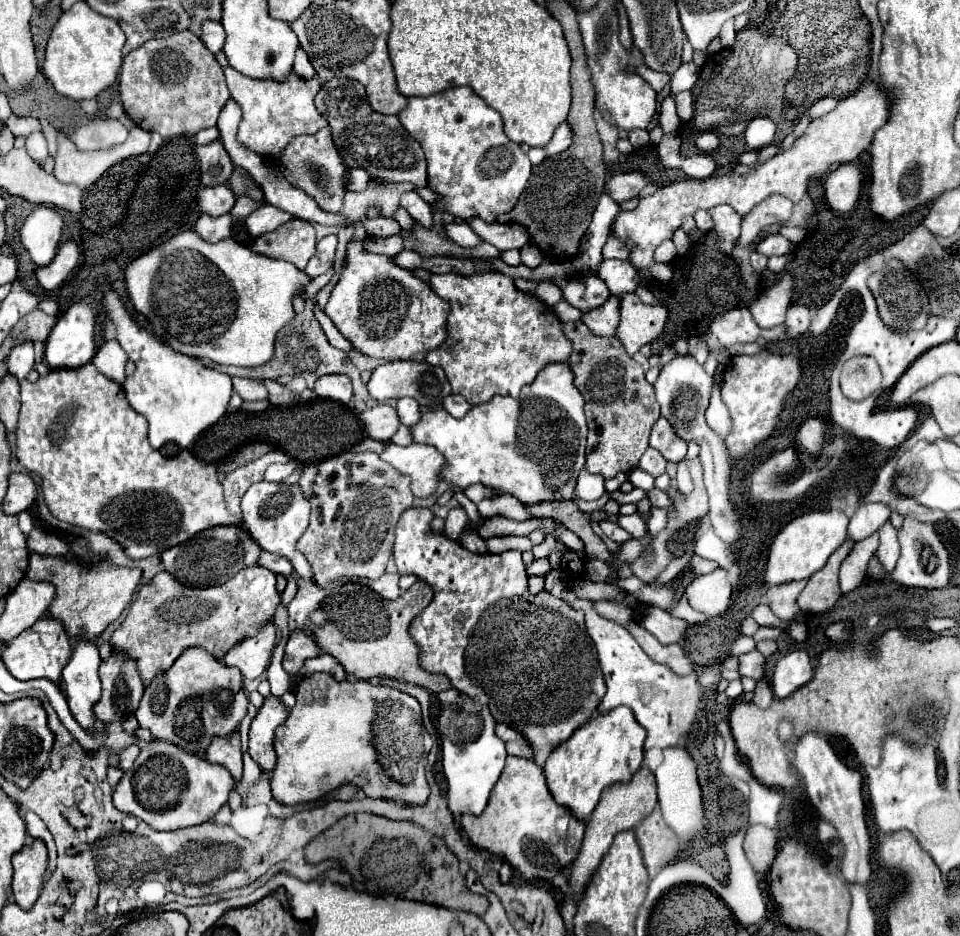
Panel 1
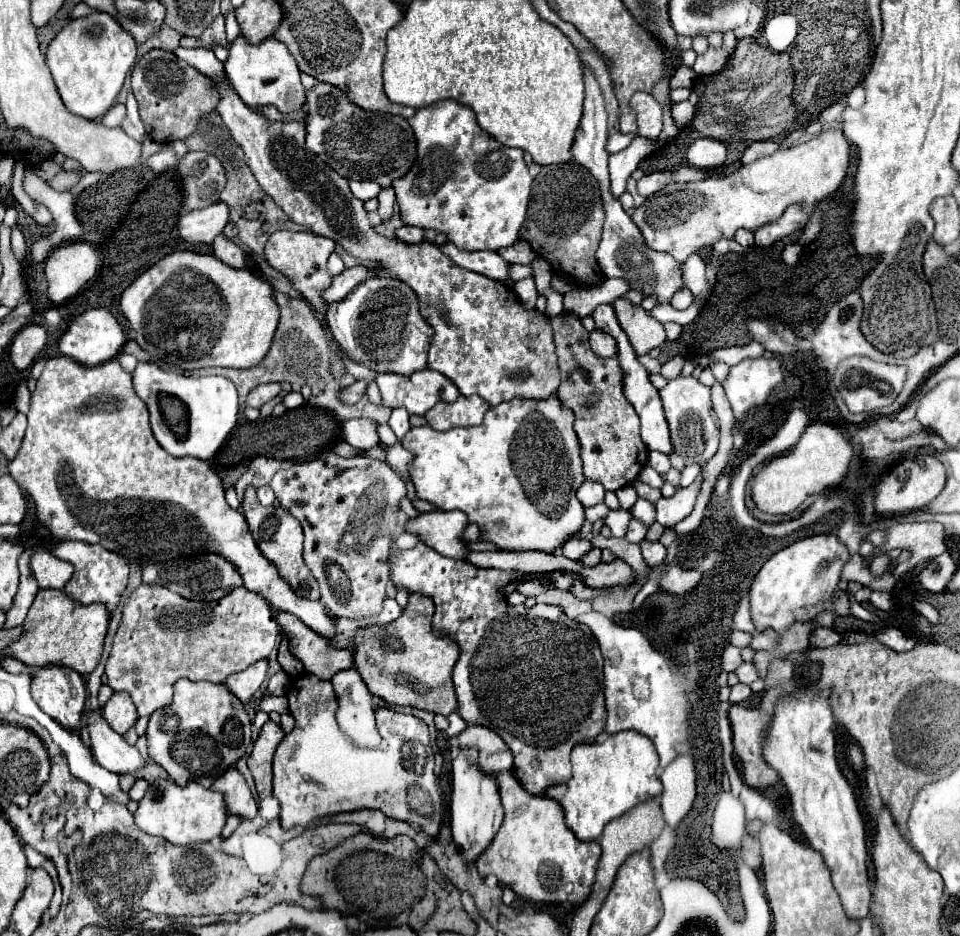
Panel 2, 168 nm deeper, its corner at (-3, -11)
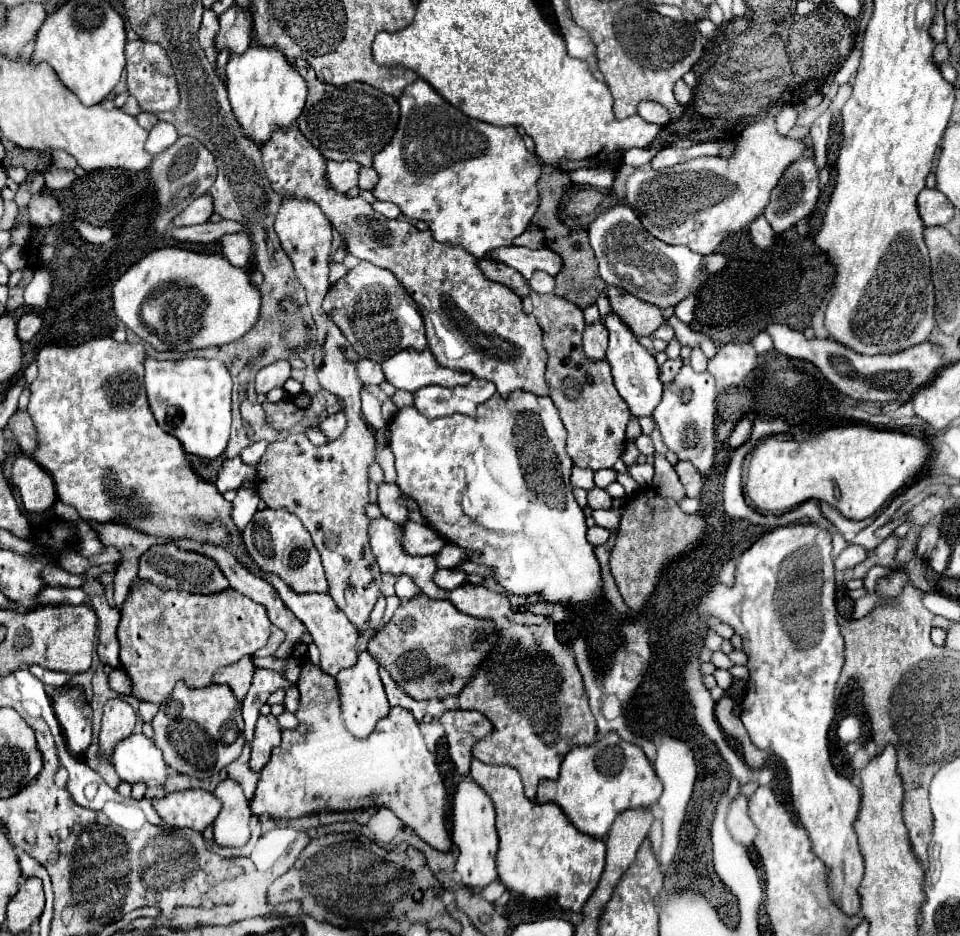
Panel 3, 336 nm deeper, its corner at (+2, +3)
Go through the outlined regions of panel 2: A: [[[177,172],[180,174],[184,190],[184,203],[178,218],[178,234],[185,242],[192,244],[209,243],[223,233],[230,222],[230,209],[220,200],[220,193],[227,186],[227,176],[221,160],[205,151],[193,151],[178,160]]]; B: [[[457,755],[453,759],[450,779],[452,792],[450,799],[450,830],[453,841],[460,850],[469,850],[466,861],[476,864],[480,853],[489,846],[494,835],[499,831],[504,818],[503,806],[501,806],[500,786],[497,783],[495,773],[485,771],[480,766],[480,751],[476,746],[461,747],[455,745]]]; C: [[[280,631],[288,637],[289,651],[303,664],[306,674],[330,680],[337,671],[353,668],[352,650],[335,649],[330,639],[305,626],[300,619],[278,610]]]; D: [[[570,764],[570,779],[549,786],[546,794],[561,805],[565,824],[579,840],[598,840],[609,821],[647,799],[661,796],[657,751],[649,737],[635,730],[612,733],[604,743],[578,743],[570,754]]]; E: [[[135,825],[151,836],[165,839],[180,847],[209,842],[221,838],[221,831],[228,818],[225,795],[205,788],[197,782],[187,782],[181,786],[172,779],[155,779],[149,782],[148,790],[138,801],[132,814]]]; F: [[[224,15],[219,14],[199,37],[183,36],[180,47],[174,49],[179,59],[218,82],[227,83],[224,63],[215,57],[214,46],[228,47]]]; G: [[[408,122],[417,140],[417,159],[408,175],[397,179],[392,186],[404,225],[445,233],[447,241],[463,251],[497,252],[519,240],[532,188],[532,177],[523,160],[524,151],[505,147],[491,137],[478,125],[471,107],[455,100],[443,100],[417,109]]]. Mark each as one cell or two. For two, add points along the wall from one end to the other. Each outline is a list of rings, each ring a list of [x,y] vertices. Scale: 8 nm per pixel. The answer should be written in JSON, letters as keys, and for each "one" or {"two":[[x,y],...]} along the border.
{"A":{"two":[[220,200],[202,208],[183,211]]},"B":"one","C":"one","D":"one","E":"one","F":{"two":[[180,47],[206,48],[212,51]]},"G":"one"}

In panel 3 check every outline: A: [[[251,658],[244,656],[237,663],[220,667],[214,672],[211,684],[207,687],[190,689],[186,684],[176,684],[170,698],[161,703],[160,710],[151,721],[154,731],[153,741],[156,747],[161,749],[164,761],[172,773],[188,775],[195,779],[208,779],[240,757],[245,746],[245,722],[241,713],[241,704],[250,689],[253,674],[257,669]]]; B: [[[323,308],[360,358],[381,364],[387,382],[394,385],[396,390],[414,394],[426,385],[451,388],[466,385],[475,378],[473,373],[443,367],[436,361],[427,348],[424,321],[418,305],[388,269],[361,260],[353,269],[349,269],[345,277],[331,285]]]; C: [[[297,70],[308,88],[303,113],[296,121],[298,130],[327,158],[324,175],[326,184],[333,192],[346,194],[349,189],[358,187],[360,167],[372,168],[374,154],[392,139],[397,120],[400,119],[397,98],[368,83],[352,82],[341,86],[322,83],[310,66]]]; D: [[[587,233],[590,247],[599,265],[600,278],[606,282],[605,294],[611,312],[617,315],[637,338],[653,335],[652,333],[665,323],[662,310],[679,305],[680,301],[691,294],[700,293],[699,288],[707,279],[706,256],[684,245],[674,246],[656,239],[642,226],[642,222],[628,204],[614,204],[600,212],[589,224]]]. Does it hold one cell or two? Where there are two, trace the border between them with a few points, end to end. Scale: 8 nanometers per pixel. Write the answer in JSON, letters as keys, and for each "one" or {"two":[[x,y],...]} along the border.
{"A":{"two":[[211,684],[225,684],[240,704]]},"B":{"two":[[426,348],[424,347],[420,351],[412,347],[404,348],[386,358],[381,364]]},"C":{"two":[[327,160],[355,160],[361,165]]},"D":{"two":[[607,286],[615,285],[637,298],[654,304],[661,310]]}}

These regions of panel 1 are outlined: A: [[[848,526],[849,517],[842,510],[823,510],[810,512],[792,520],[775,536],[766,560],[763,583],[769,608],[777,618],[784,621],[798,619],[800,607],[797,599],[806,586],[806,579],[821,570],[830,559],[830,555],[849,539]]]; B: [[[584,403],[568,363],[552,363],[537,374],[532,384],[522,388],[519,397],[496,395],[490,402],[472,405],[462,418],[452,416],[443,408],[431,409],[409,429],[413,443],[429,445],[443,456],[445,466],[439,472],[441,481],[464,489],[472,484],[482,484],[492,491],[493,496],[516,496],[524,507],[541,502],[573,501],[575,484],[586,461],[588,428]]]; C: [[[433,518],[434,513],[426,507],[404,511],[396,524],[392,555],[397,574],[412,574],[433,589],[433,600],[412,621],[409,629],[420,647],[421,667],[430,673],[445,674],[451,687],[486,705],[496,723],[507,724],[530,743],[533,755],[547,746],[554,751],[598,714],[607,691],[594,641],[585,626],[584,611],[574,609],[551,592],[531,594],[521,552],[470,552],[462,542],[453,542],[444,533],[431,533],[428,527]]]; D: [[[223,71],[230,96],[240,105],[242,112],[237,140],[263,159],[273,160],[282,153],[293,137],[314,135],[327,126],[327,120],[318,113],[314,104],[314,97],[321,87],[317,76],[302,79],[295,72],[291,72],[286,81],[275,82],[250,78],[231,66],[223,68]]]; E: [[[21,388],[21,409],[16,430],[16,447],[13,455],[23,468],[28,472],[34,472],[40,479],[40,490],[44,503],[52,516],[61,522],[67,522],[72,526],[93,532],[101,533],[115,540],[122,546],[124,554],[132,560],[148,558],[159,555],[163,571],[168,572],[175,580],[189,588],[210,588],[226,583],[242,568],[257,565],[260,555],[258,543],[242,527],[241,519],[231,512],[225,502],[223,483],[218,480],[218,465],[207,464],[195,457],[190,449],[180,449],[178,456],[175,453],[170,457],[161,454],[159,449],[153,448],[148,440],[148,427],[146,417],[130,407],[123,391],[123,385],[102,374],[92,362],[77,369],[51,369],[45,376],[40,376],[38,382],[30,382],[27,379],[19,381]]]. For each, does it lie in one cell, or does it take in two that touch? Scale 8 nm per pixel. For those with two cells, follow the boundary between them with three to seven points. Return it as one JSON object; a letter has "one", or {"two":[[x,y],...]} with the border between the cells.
{"A":{"two":[[805,580],[789,581],[766,590]]},"B":"one","C":"one","D":"one","E":{"two":[[241,527],[236,525],[216,525],[204,529],[181,543],[164,549],[159,555]]}}

